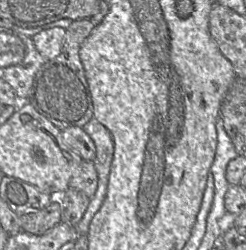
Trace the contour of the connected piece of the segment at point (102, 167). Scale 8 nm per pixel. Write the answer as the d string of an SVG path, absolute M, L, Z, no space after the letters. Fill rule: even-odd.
M96 119L89 120L82 129L92 139L95 145L95 159L93 161L98 174L96 193L90 199L89 206L82 219L77 224L78 234L87 234L94 215L99 211L106 197L108 179L114 153L114 144L110 132Z

